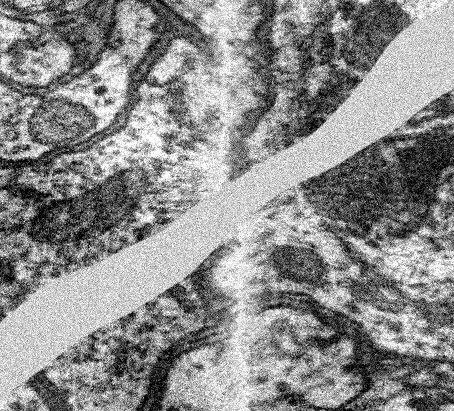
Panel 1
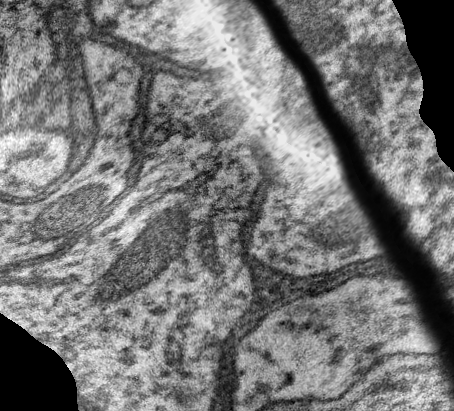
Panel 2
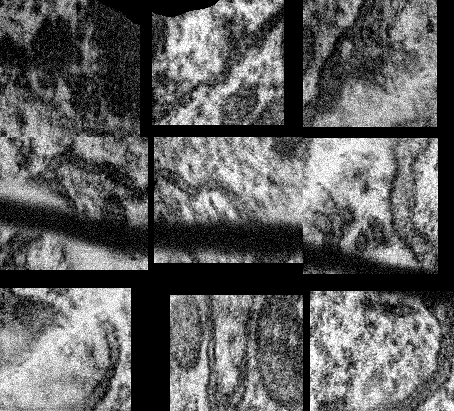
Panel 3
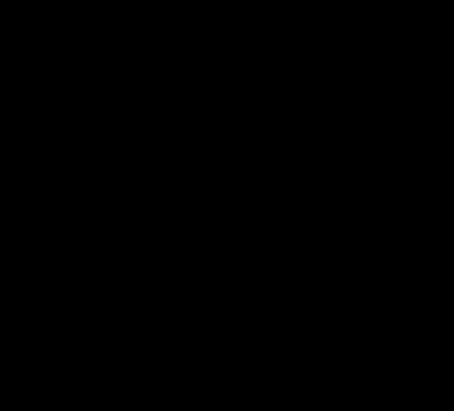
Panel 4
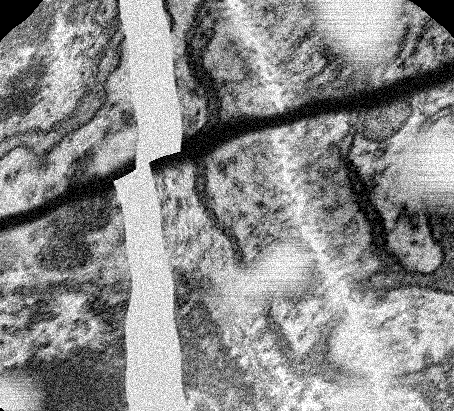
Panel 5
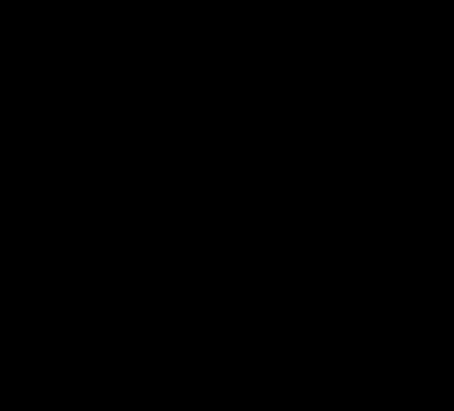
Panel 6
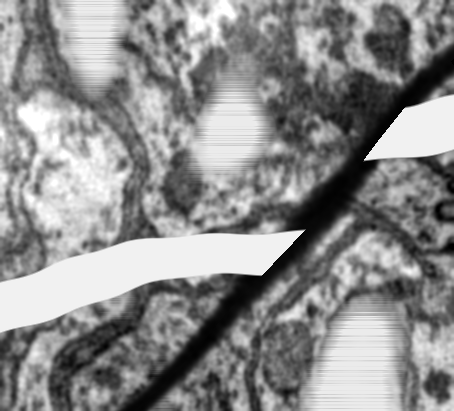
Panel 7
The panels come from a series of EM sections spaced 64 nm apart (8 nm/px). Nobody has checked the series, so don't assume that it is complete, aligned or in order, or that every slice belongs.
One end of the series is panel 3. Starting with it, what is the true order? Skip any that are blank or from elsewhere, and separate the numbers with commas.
3, 5, 1, 2, 7

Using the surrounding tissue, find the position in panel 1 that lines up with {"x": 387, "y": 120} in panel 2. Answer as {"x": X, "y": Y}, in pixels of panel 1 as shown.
{"x": 430, "y": 208}

